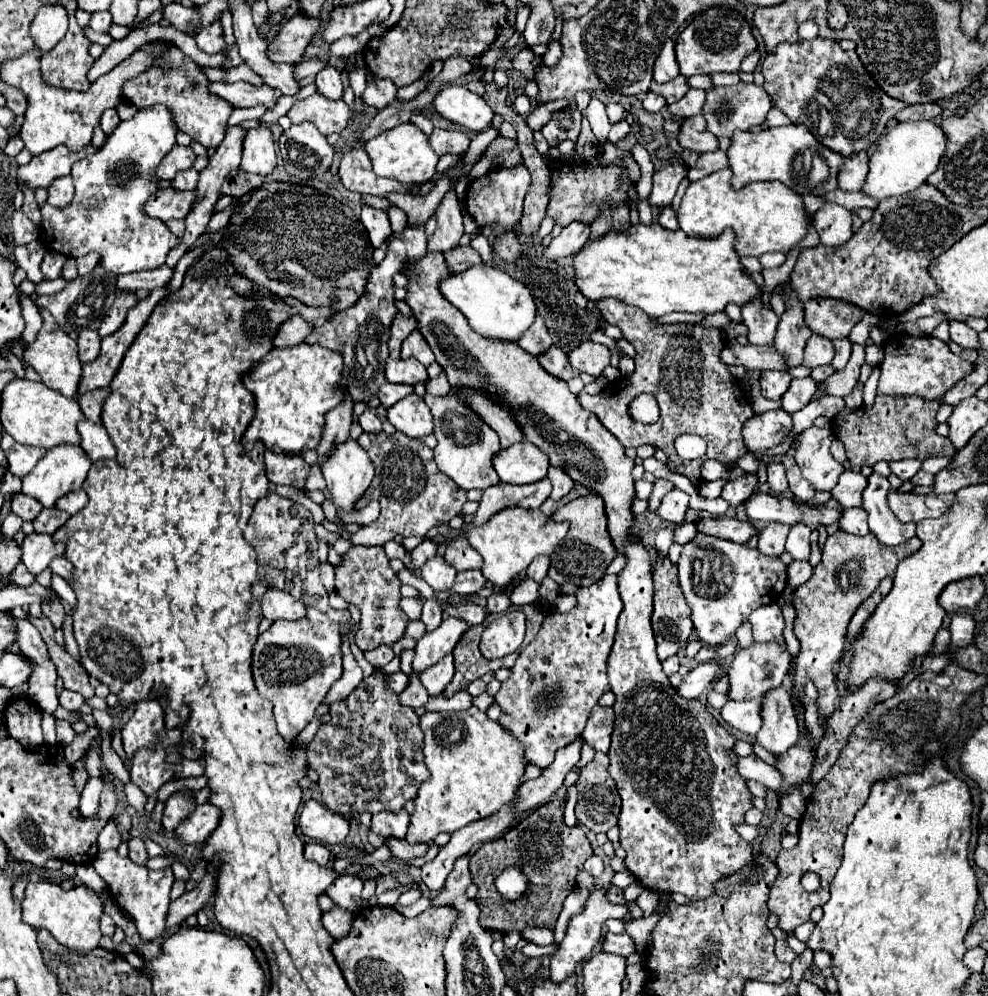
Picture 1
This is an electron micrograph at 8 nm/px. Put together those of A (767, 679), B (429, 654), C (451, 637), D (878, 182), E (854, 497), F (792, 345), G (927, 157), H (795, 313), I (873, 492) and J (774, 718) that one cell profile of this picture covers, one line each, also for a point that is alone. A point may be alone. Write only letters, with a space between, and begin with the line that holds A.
A
B C
D G
E
F H
I
J

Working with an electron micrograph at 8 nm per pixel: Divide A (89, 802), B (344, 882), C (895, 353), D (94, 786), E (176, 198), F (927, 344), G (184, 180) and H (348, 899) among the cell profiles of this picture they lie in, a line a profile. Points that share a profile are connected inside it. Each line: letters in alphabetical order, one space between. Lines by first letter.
A D
B H
C F
E
G

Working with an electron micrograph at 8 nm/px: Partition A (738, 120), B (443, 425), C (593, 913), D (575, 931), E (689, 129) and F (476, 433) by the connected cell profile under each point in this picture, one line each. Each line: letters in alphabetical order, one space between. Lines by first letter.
A
B F
C D
E

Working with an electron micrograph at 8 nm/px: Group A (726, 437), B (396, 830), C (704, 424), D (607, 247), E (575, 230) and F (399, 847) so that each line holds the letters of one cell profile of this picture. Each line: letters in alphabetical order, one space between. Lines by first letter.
A C
B
D
E
F

